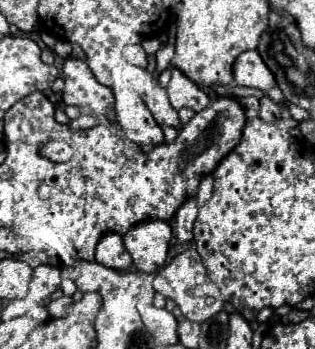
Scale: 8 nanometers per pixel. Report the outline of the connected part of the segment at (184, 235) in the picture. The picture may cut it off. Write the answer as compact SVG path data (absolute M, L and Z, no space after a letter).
M189 196L175 214L174 232L181 245L187 245L193 240L193 224L197 220L197 208L199 208L197 200Z

